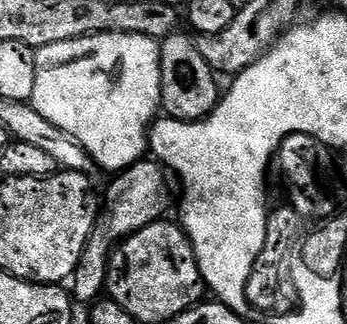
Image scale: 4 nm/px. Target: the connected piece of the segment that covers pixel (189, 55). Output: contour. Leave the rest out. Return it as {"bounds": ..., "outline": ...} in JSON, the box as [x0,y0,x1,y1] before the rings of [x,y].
{"bounds":[160,33,218,123],"outline":[[[173,33],[160,43],[160,102],[162,111],[169,119],[180,119],[184,123],[195,123],[211,115],[218,102],[218,91],[216,95],[216,82],[218,76],[215,71],[206,65],[202,53],[198,53],[198,45],[191,34],[180,35]]]}

